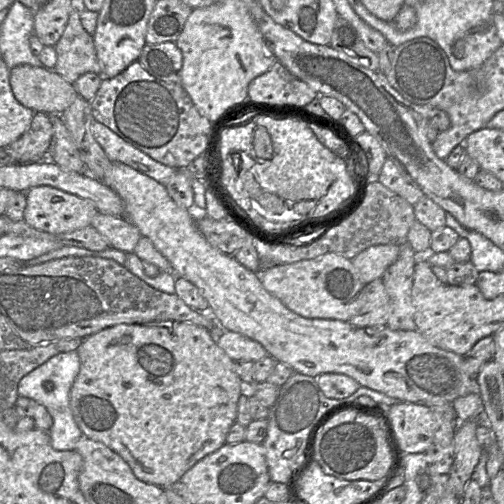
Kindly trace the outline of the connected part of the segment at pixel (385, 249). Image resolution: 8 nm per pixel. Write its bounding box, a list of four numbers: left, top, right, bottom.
[351,245,399,285]

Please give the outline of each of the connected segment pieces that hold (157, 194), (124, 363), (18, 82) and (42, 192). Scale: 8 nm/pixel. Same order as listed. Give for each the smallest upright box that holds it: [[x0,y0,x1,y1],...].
[[102,162,476,406],[70,320,246,489],[10,67,78,115],[24,186,98,234]]

